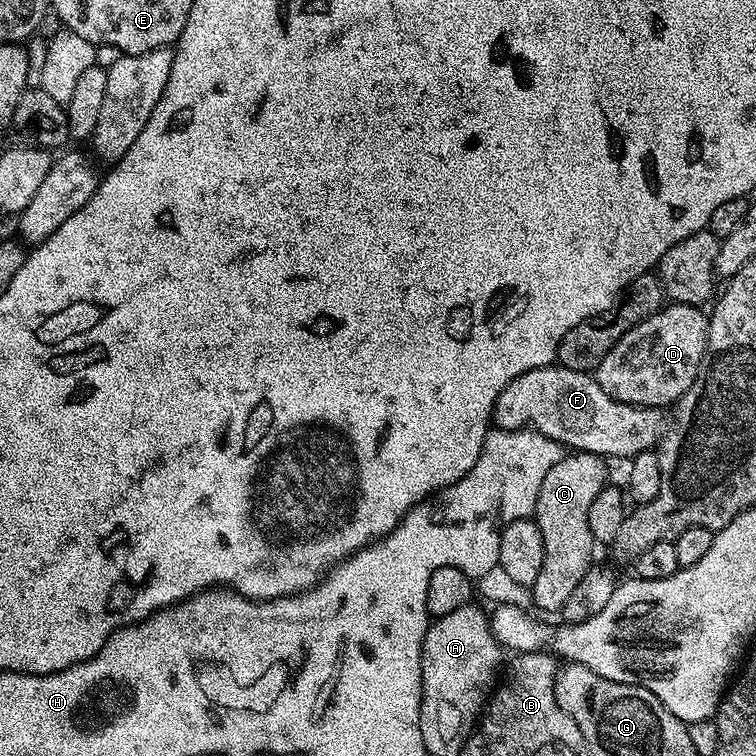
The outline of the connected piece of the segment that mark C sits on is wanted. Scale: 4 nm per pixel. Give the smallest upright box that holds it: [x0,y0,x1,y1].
[530,451,608,613]

